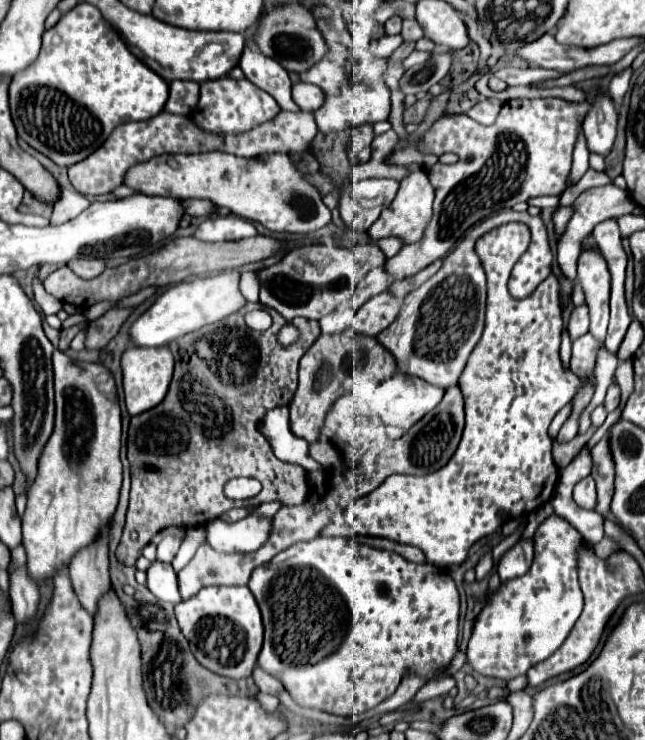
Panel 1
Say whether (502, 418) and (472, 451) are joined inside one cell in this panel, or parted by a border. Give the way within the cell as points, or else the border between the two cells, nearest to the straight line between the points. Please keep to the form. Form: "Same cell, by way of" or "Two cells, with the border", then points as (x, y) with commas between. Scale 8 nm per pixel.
Same cell, by way of (476, 446)

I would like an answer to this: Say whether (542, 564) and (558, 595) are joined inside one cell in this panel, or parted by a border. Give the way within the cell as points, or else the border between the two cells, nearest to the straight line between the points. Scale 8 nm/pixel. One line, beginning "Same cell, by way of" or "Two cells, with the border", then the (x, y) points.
Same cell, by way of (552, 573)

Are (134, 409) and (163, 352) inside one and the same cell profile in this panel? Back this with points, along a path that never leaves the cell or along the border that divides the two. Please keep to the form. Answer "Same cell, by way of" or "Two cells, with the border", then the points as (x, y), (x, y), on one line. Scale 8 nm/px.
Same cell, by way of (140, 402), (139, 373)

